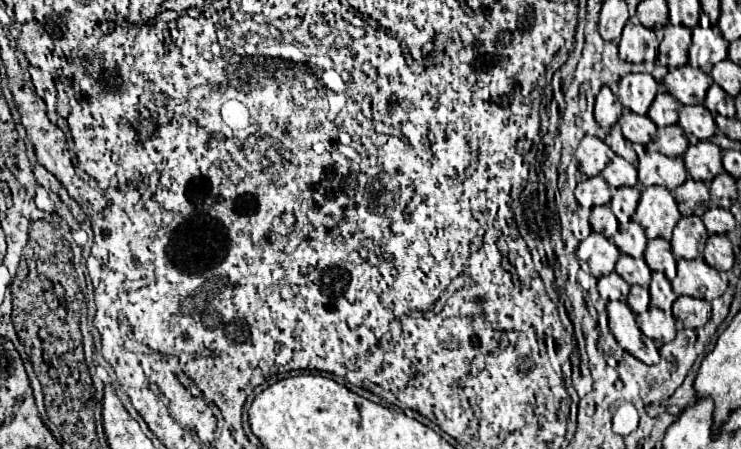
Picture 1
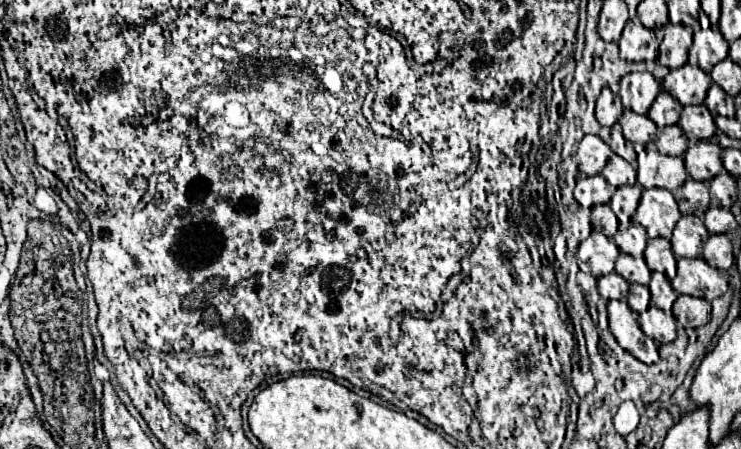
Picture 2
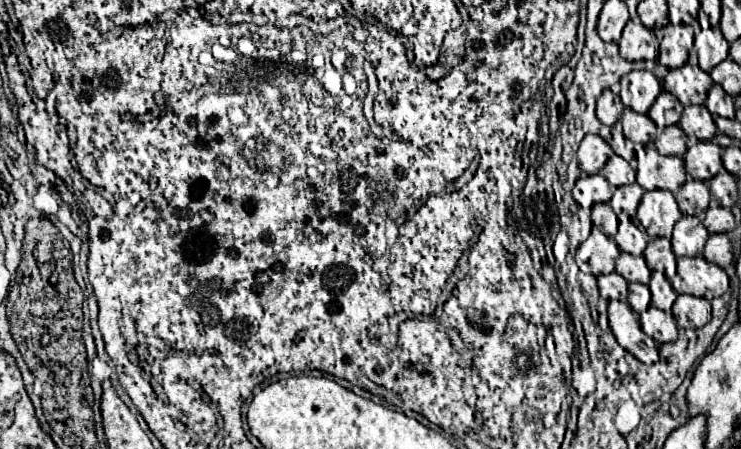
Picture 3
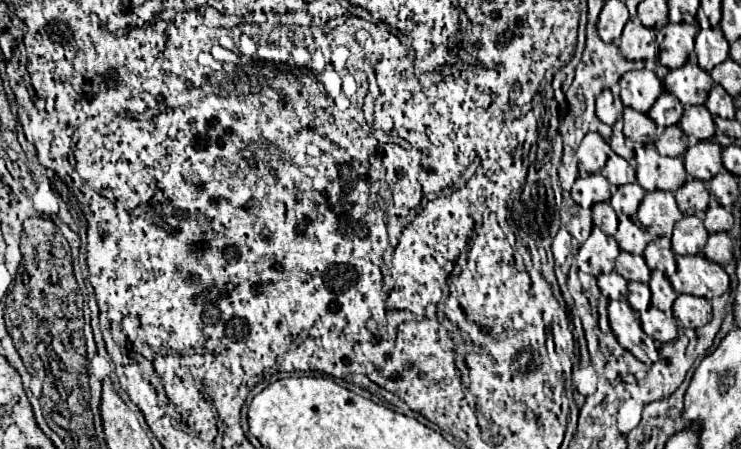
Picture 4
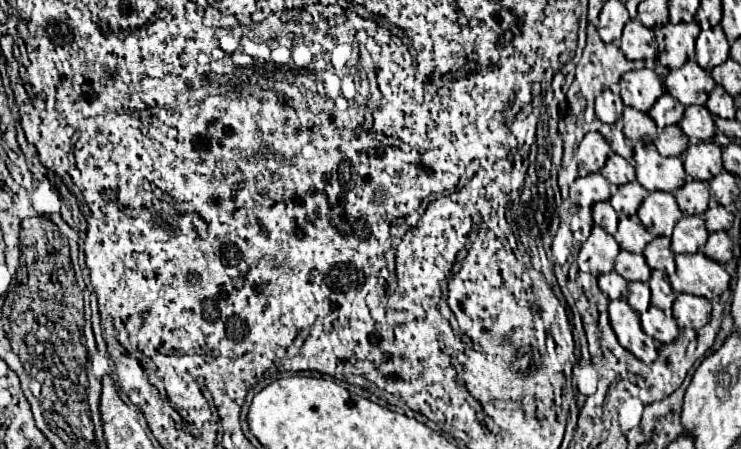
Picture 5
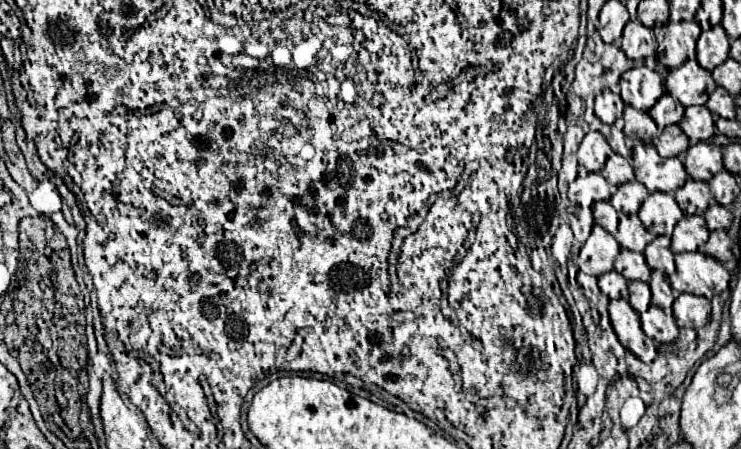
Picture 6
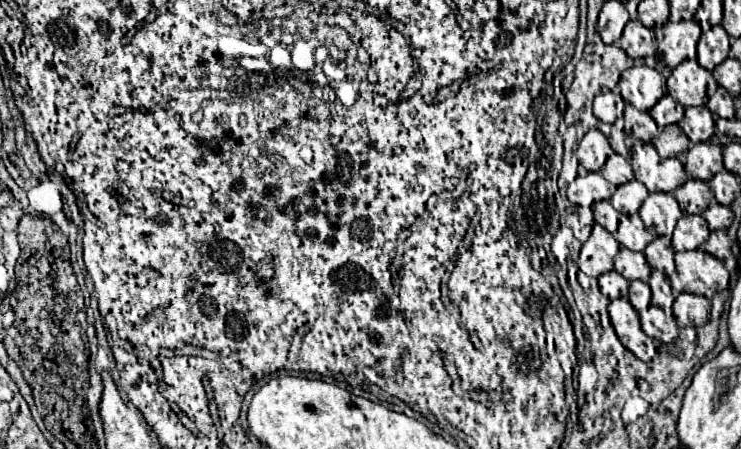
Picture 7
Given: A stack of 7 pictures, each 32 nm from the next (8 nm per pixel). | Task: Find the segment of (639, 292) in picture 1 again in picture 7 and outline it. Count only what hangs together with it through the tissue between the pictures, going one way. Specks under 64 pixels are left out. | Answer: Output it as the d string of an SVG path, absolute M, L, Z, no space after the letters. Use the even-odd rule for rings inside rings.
M642 280L630 282L628 299L636 311L646 310L650 307L650 286Z

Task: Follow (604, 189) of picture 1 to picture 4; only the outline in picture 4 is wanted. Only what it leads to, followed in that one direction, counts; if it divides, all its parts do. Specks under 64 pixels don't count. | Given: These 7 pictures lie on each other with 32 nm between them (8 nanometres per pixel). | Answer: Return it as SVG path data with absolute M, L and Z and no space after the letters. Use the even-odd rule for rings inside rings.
M594 173L585 178L579 177L573 184L570 195L580 209L592 208L596 203L609 202L610 183L602 174Z

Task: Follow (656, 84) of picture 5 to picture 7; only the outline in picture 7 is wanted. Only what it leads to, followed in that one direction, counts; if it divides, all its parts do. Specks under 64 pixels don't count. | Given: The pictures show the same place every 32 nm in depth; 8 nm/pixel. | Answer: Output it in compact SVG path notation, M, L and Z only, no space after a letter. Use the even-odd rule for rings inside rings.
M634 66L620 76L620 88L624 102L638 110L648 112L664 94L666 78L648 66Z

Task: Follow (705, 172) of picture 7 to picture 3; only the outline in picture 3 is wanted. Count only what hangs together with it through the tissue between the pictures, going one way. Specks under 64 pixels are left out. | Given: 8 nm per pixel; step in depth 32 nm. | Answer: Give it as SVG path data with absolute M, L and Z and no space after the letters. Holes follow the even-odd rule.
M698 142L690 146L684 154L686 172L694 180L712 180L718 172L722 172L722 148L714 142Z

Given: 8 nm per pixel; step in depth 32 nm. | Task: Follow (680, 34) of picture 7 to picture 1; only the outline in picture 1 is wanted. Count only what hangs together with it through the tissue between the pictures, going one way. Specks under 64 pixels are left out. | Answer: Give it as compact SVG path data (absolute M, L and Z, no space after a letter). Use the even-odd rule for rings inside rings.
M664 26L657 30L661 42L658 52L658 63L666 68L684 66L688 62L688 46L692 42L692 30L686 26Z

